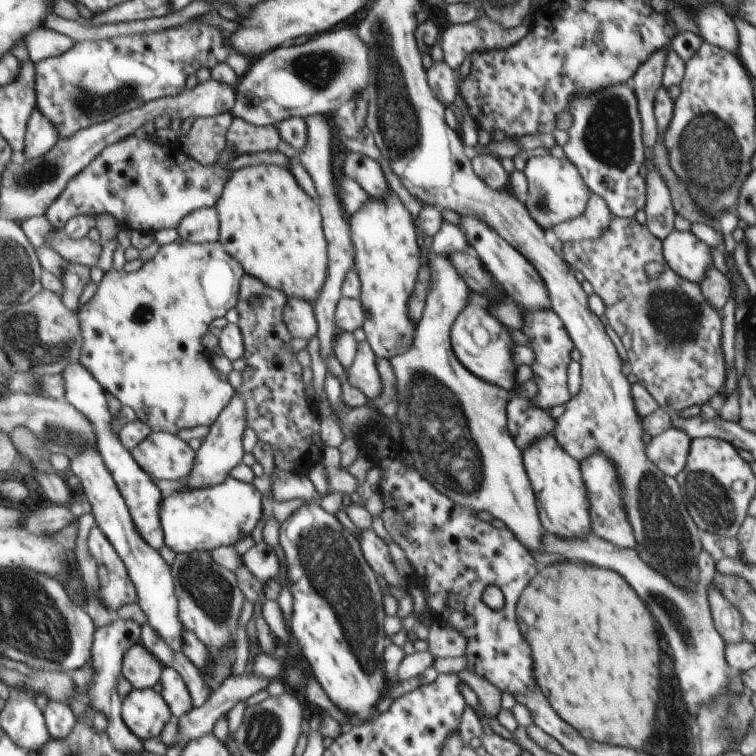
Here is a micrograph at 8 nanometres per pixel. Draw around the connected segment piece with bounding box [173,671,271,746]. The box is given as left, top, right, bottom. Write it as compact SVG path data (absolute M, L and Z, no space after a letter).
M244 672L242 676L227 677L220 687L211 691L208 700L202 707L192 708L180 718L175 744L184 740L188 742L207 736L213 732L214 725L238 702L247 701L256 692L268 688L271 680L254 676L253 672Z

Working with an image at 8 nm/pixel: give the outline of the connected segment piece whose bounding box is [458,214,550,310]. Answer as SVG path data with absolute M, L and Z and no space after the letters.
M460 214L459 225L470 248L476 255L486 271L491 274L504 293L513 300L514 303L528 308L528 310L544 310L550 309L550 298L548 298L548 290L546 284L542 282L540 274L536 272L536 268L518 252L503 240L488 224L486 220L482 220L482 216L466 216Z

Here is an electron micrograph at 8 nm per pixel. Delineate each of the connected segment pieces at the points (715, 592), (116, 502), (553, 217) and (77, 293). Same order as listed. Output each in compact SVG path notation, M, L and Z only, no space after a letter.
M710 583L708 601L714 627L724 644L738 644L743 641L743 622L740 612L732 602L722 596L722 592Z
M90 446L84 452L80 452L78 456L74 456L71 460L71 470L78 481L75 487L77 493L86 495L92 507L91 514L96 520L97 527L112 544L114 551L120 556L122 564L126 566L128 576L137 593L137 603L146 615L148 624L158 632L158 636L174 652L183 652L182 630L184 626L180 621L180 614L178 614L178 602L171 566L136 531L128 506L97 448Z
M552 155L528 158L523 174L528 184L528 195L523 204L530 217L542 229L549 230L556 224L584 214L586 202L593 193L590 192L590 188L587 188L586 182L580 178L576 166L568 158L560 159Z
M68 262L64 274L59 277L62 281L64 290L62 291L62 304L70 310L77 312L79 299L85 286L91 282L91 268L85 265Z

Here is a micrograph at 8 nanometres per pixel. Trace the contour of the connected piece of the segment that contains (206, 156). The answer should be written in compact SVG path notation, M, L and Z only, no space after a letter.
M230 113L198 118L192 124L190 132L180 138L176 147L204 166L216 164L226 145L226 134L231 123Z

